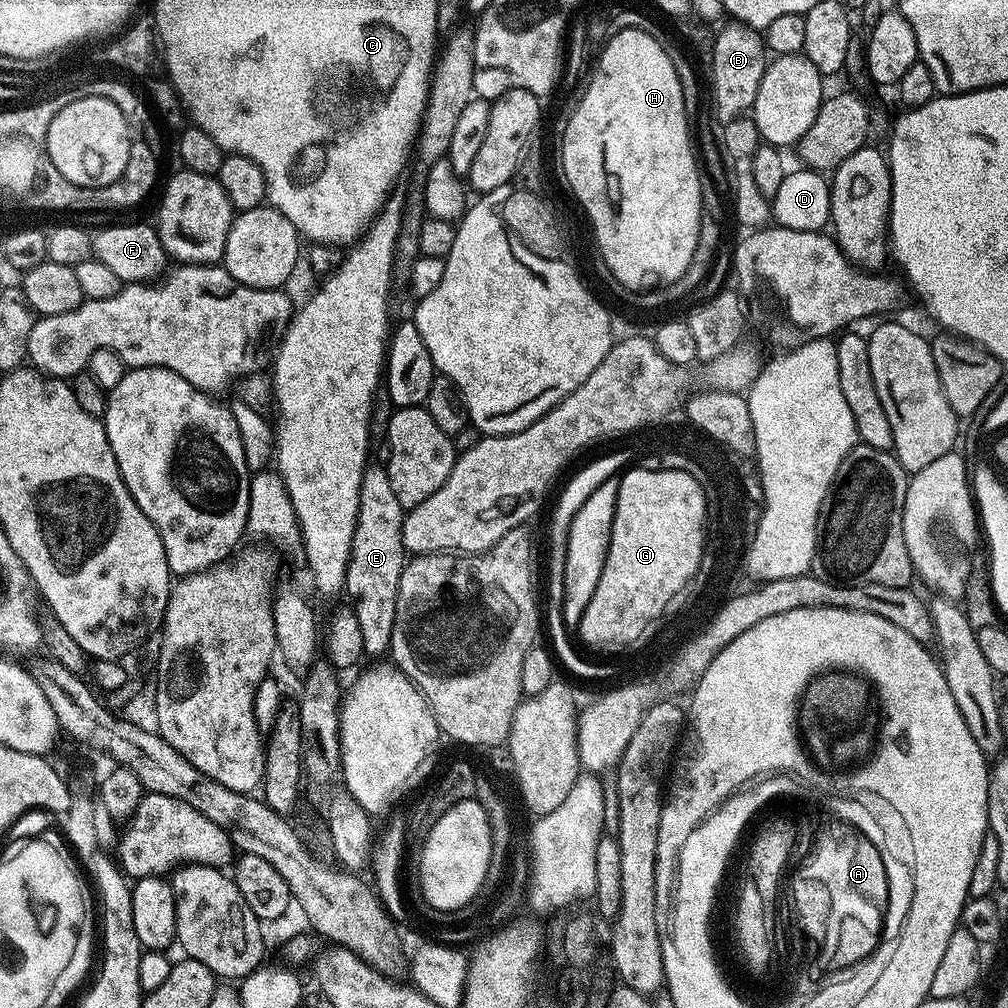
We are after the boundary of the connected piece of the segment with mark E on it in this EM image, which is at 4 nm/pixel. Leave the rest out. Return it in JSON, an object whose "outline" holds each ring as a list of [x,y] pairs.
{"outline":[[[369,467],[360,487],[360,510],[352,543],[352,558],[348,563],[345,582],[347,595],[352,595],[358,626],[362,626],[364,651],[369,657],[380,656],[392,646],[394,614],[398,602],[398,586],[404,573],[404,518],[406,510],[398,502],[383,467]]]}

